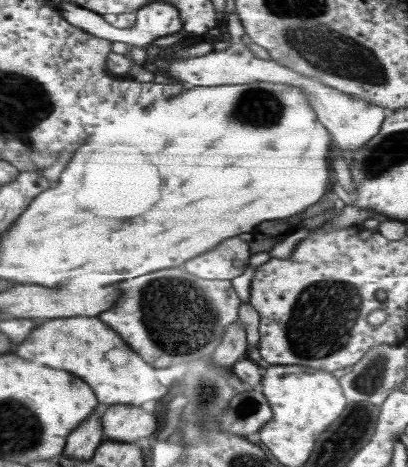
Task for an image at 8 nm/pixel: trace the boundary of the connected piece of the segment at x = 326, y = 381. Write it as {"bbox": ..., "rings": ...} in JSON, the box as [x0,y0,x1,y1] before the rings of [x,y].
{"bbox":[260,364,349,435],"rings":[[[297,364],[272,365],[266,368],[260,383],[275,420],[289,423],[314,435],[325,432],[349,404],[335,376],[330,372],[311,367]]]}

